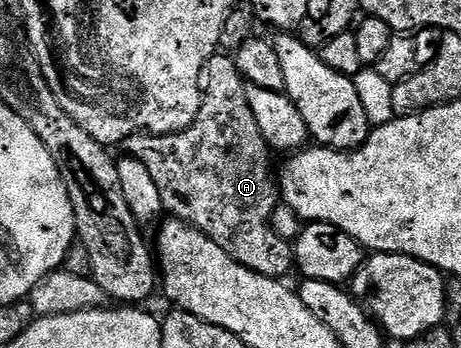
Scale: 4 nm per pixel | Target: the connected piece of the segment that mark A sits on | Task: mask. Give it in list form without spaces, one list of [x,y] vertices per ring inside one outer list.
[[[229,53],[215,54],[204,71],[202,107],[193,124],[178,134],[132,134],[126,139],[124,149],[129,157],[140,160],[140,164],[152,172],[152,180],[156,180],[156,188],[160,188],[163,211],[170,218],[179,218],[181,222],[204,232],[216,240],[216,244],[220,244],[220,248],[224,248],[232,260],[252,268],[252,272],[282,280],[287,277],[285,274],[289,270],[295,269],[294,248],[270,224],[280,205],[280,186],[276,181],[275,167],[274,170],[270,167],[270,146],[264,136],[260,136],[256,116],[252,116],[252,108],[248,108],[247,85]]]

